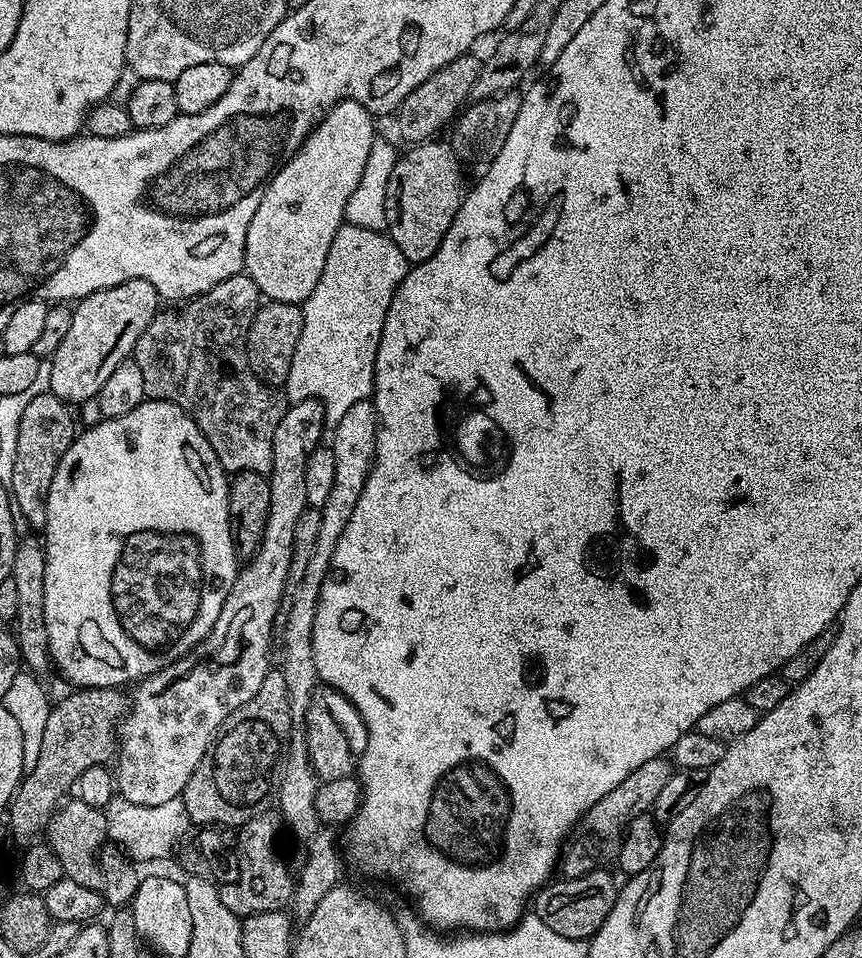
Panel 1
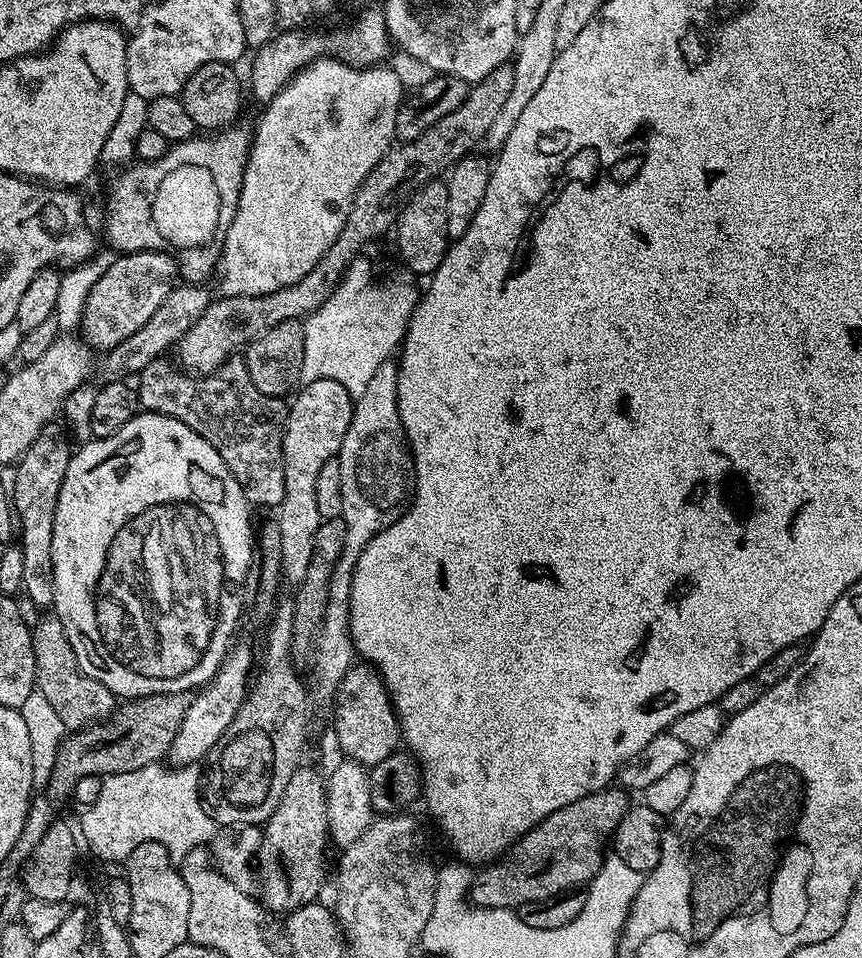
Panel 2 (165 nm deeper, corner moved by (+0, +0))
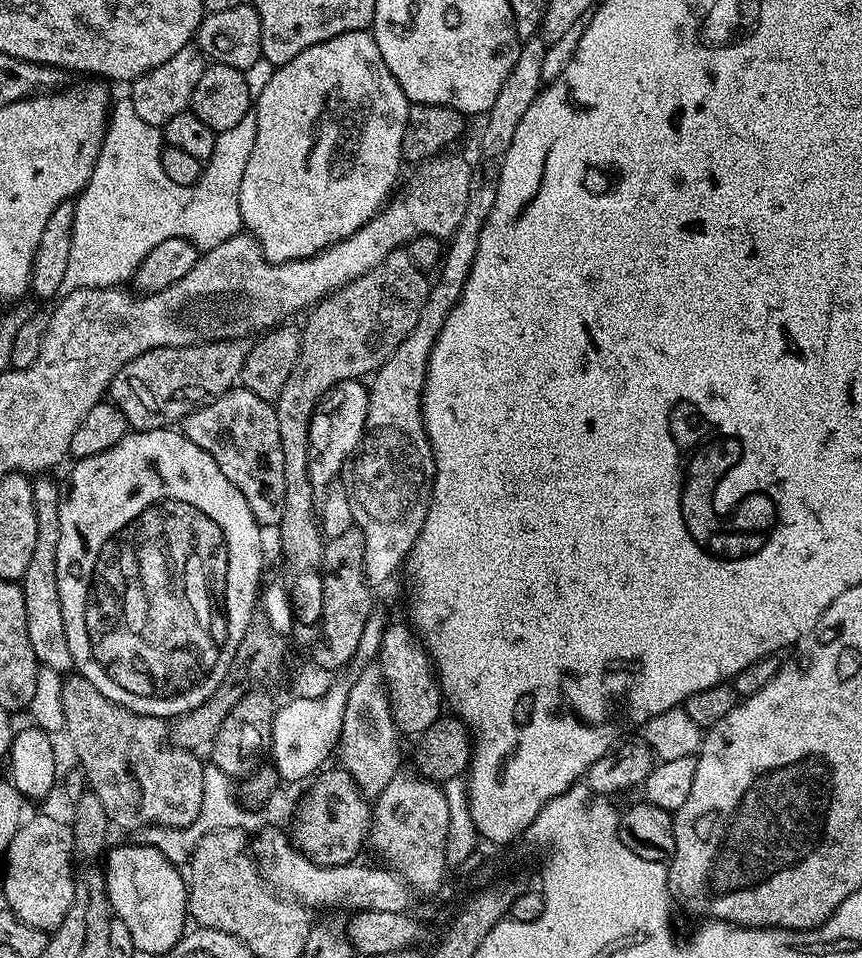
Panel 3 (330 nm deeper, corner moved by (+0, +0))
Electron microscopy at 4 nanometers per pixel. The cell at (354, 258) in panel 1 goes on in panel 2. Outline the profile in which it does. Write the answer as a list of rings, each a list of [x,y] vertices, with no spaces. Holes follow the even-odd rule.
[[[357,258],[348,265],[334,294],[330,294],[330,298],[326,298],[326,302],[322,302],[322,306],[318,306],[318,310],[314,310],[303,321],[304,353],[301,381],[309,384],[318,382],[322,378],[330,378],[346,386],[346,390],[354,398],[360,396],[362,390],[366,390],[371,376],[378,371],[378,366],[389,363],[393,354],[403,345],[404,335],[418,299],[418,288],[416,292],[415,286],[408,280],[392,280],[389,284],[376,280],[375,274],[372,273],[371,262],[364,259]]]

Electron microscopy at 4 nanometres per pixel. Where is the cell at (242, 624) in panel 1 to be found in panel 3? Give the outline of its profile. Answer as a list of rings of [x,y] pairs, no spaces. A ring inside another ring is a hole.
[[[339,380],[316,404],[310,422],[310,454],[308,473],[310,486],[322,494],[330,482],[345,471],[350,457],[360,447],[366,426],[368,388],[360,380]]]

